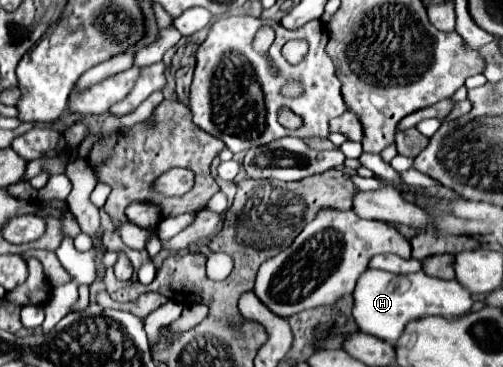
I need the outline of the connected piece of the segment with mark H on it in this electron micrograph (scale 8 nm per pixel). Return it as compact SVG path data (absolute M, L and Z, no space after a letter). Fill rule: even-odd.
M367 270L359 278L353 292L353 318L359 330L377 336L389 344L395 344L403 334L407 322L423 318L423 316L443 316L443 318L459 318L467 314L473 306L471 294L457 280L439 280L431 278L425 272L415 272L407 276L391 274L385 270Z

